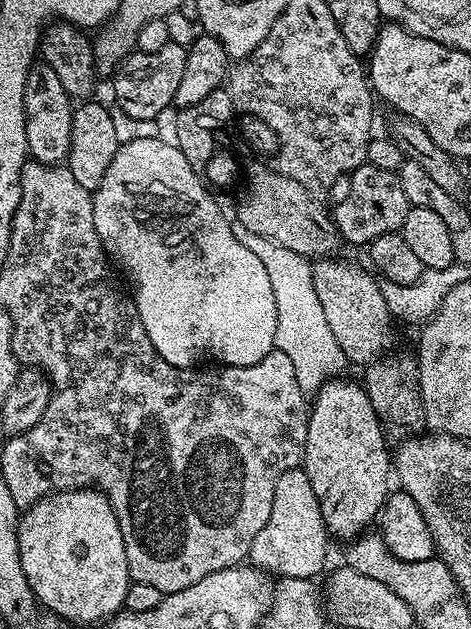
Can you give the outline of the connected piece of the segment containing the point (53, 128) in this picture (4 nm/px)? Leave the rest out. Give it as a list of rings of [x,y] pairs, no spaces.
[[[42,60],[33,62],[26,76],[26,92],[24,93],[24,115],[26,116],[26,144],[28,157],[33,162],[41,162],[47,166],[59,166],[67,163],[70,152],[70,124],[74,99],[62,88],[54,68]]]

